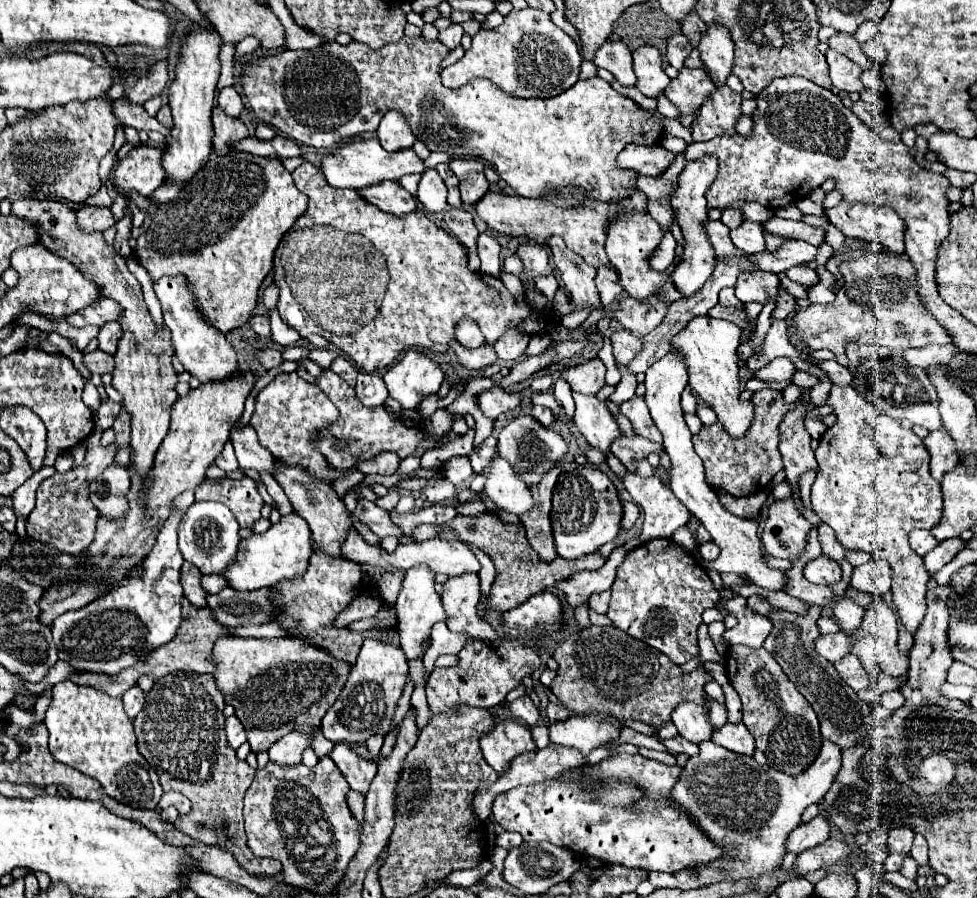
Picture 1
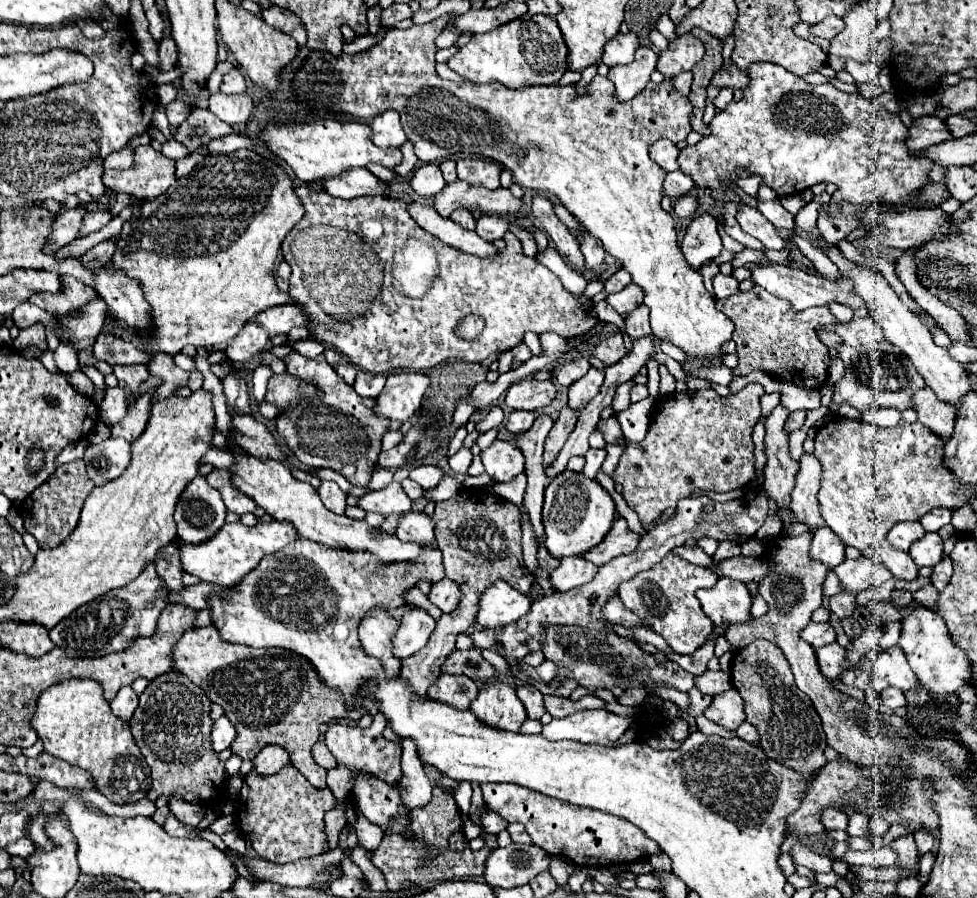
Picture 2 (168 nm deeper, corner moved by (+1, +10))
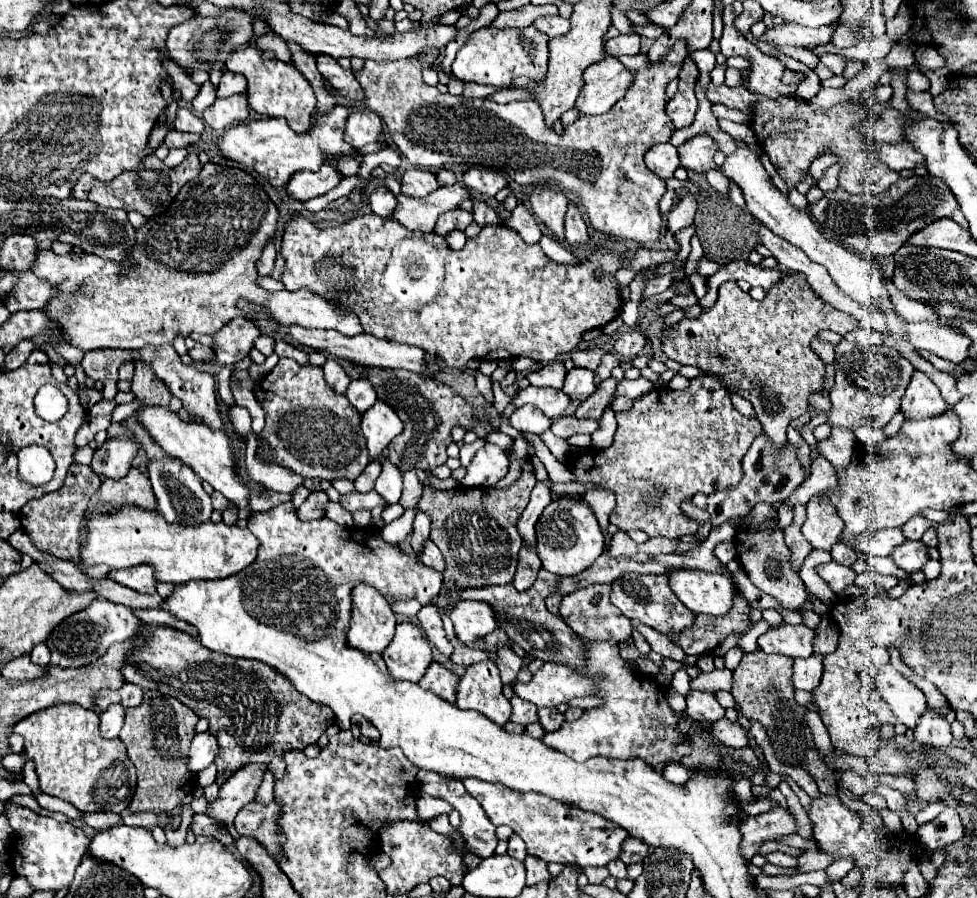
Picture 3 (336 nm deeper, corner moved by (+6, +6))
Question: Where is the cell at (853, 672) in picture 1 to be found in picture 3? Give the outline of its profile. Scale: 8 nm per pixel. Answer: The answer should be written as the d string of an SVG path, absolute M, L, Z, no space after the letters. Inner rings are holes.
M810 655L806 659L794 659L794 687L814 691L822 679L822 655Z

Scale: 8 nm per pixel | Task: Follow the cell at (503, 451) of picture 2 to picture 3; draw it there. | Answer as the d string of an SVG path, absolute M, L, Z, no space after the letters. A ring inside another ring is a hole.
M486 443L472 459L466 477L460 481L464 487L492 487L508 473L508 455L498 445Z

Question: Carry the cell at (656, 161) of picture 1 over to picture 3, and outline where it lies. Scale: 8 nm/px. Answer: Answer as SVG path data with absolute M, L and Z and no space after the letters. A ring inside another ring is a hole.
M660 143L660 145L650 147L644 157L646 157L648 169L654 171L656 175L660 175L662 179L670 179L672 173L680 167L676 147L670 143Z

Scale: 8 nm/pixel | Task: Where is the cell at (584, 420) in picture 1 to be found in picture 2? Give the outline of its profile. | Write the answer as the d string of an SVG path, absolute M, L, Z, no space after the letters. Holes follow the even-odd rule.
M591 367L581 381L573 383L569 387L569 407L577 407L583 409L599 391L601 383L603 383L603 371L599 371L597 367Z

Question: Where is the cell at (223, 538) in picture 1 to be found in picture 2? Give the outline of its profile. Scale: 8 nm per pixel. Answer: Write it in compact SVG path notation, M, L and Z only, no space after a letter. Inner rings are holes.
M197 475L187 483L173 513L179 541L197 545L211 539L225 523L225 513L227 509L221 495L207 483L205 477Z

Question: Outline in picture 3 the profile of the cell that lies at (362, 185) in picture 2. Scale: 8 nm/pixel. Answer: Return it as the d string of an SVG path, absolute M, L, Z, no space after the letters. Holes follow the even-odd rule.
M324 165L320 167L320 171L298 171L296 175L292 175L292 179L288 181L288 187L286 187L286 193L294 199L300 199L300 201L308 201L308 199L314 199L314 197L320 197L324 193L328 193L330 189L338 187L338 183L344 179L344 175L330 167L330 165Z

